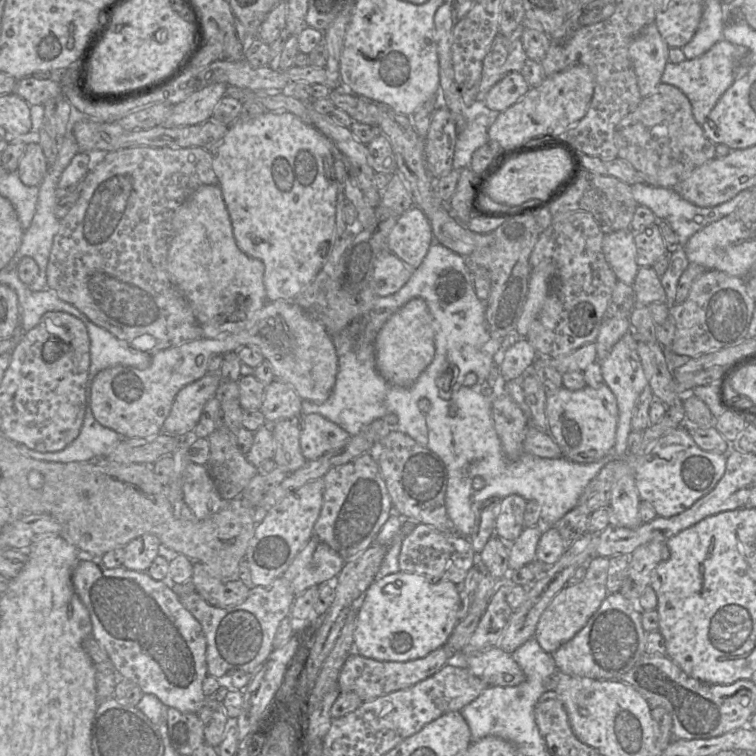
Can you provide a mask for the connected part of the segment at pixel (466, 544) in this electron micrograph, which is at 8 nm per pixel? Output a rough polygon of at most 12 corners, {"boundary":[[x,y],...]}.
{"boundary":[[422,523],[404,537],[400,571],[456,585],[477,559],[469,538]]}

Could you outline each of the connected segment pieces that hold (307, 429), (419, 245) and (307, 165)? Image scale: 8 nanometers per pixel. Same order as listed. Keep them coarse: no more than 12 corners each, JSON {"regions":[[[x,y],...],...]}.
{"regions":[[[318,413],[300,416],[307,461],[343,447],[352,436]],[[415,204],[397,217],[387,248],[420,266],[434,235]],[[290,112],[236,119],[208,150],[267,302],[327,261],[332,142]]]}

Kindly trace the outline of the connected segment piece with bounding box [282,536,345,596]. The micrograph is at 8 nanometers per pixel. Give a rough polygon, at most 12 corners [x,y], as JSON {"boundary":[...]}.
{"boundary":[[312,536],[282,576],[298,596],[345,560]]}

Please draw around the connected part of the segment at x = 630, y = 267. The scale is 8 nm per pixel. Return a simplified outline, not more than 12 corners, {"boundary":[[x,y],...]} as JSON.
{"boundary":[[634,232],[604,234],[602,250],[618,281],[638,273]]}

